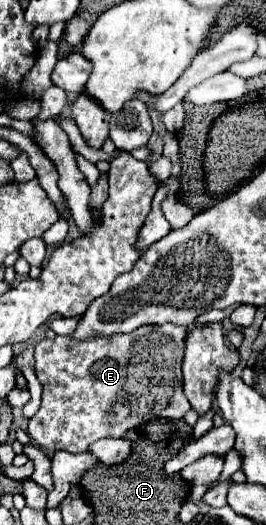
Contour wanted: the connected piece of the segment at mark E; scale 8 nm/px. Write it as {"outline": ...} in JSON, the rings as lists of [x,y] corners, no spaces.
{"outline":[[[164,323],[164,325],[144,325],[138,327],[132,333],[120,333],[120,335],[110,335],[110,337],[102,337],[102,335],[94,335],[92,339],[72,339],[70,335],[56,335],[56,339],[44,339],[36,345],[34,351],[34,371],[36,377],[42,381],[44,391],[42,391],[42,405],[38,409],[38,413],[28,421],[28,435],[46,451],[54,453],[54,451],[70,451],[70,453],[80,453],[80,451],[88,451],[88,447],[102,439],[102,437],[124,437],[128,431],[140,427],[144,421],[152,421],[152,419],[182,419],[184,413],[190,409],[188,399],[184,395],[184,383],[182,383],[182,359],[184,359],[184,339],[186,339],[188,331],[180,325],[174,323]]]}

